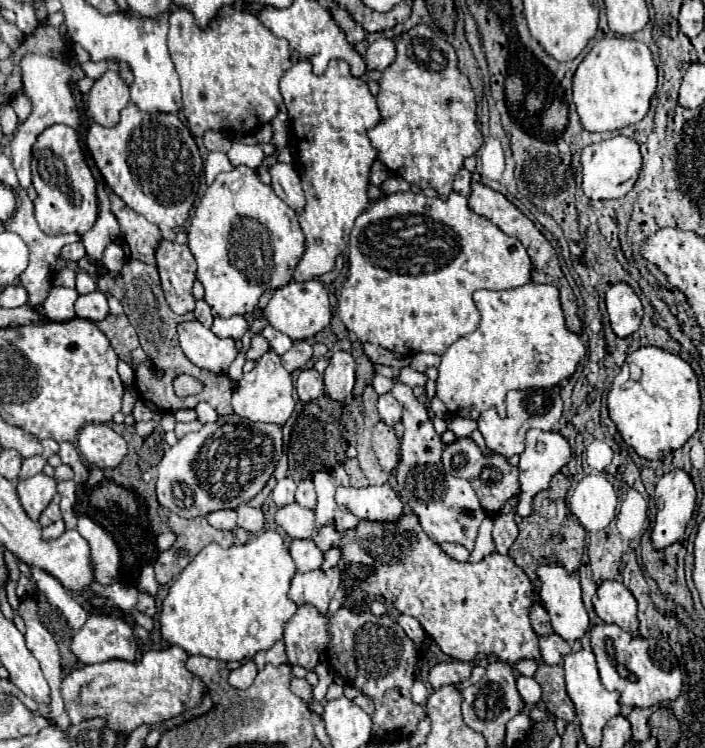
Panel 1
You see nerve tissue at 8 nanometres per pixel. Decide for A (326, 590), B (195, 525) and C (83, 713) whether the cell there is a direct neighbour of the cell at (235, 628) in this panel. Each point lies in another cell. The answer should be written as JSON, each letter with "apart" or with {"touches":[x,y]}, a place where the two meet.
{"A":{"touches":[289,590]},"B":{"touches":[197,554]},"C":{"touches":[179,647]}}

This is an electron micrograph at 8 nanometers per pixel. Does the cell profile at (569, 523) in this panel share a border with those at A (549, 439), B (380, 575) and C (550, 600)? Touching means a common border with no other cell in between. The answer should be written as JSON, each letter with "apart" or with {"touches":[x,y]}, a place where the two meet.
{"A":{"touches":[540,491]},"B":{"touches":[524,572]},"C":{"touches":[549,564]}}

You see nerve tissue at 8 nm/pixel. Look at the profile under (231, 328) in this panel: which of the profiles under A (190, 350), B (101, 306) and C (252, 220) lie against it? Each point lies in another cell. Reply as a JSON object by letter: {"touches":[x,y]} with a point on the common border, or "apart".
{"A":{"touches":[221,337]},"B":"apart","C":{"touches":[231,315]}}

